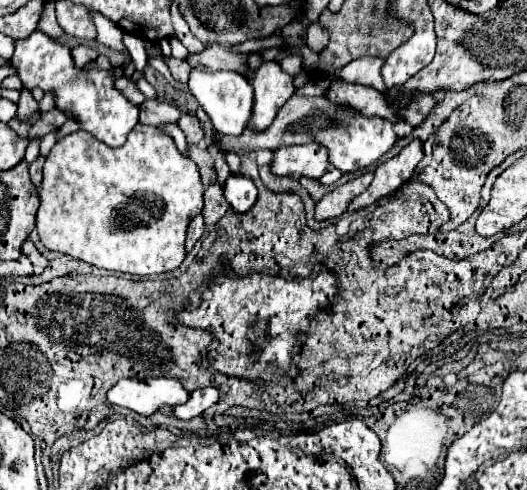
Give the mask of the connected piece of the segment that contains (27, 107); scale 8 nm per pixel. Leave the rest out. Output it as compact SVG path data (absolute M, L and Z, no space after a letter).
M22 90L22 96L18 100L18 118L24 120L34 112L38 112L38 102L32 98L32 94L28 90Z

